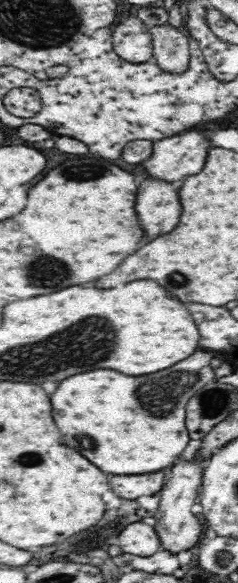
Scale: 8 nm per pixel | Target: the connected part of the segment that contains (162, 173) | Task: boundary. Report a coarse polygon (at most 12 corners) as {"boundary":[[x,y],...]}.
{"boundary":[[187,131],[154,141],[146,174],[176,182],[204,166],[212,145]]}

